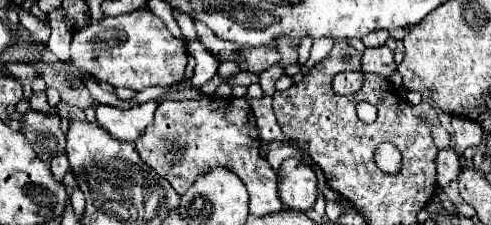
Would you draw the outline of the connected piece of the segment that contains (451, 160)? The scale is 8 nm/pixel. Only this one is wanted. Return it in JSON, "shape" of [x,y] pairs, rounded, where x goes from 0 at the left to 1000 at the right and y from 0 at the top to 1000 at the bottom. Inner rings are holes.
{"shape":[[[904,662],[888,698],[888,760],[892,760],[892,822],[908,831],[937,778],[937,716],[921,662]]]}

